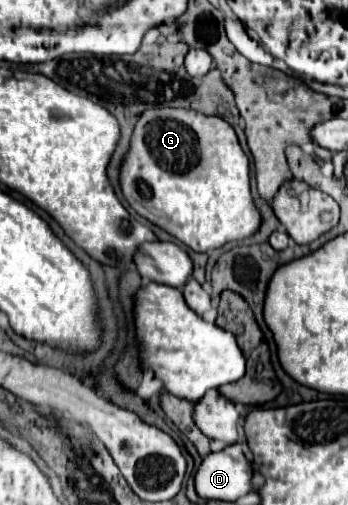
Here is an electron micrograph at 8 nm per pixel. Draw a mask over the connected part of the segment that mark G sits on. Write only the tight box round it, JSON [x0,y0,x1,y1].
[120,108,262,252]

